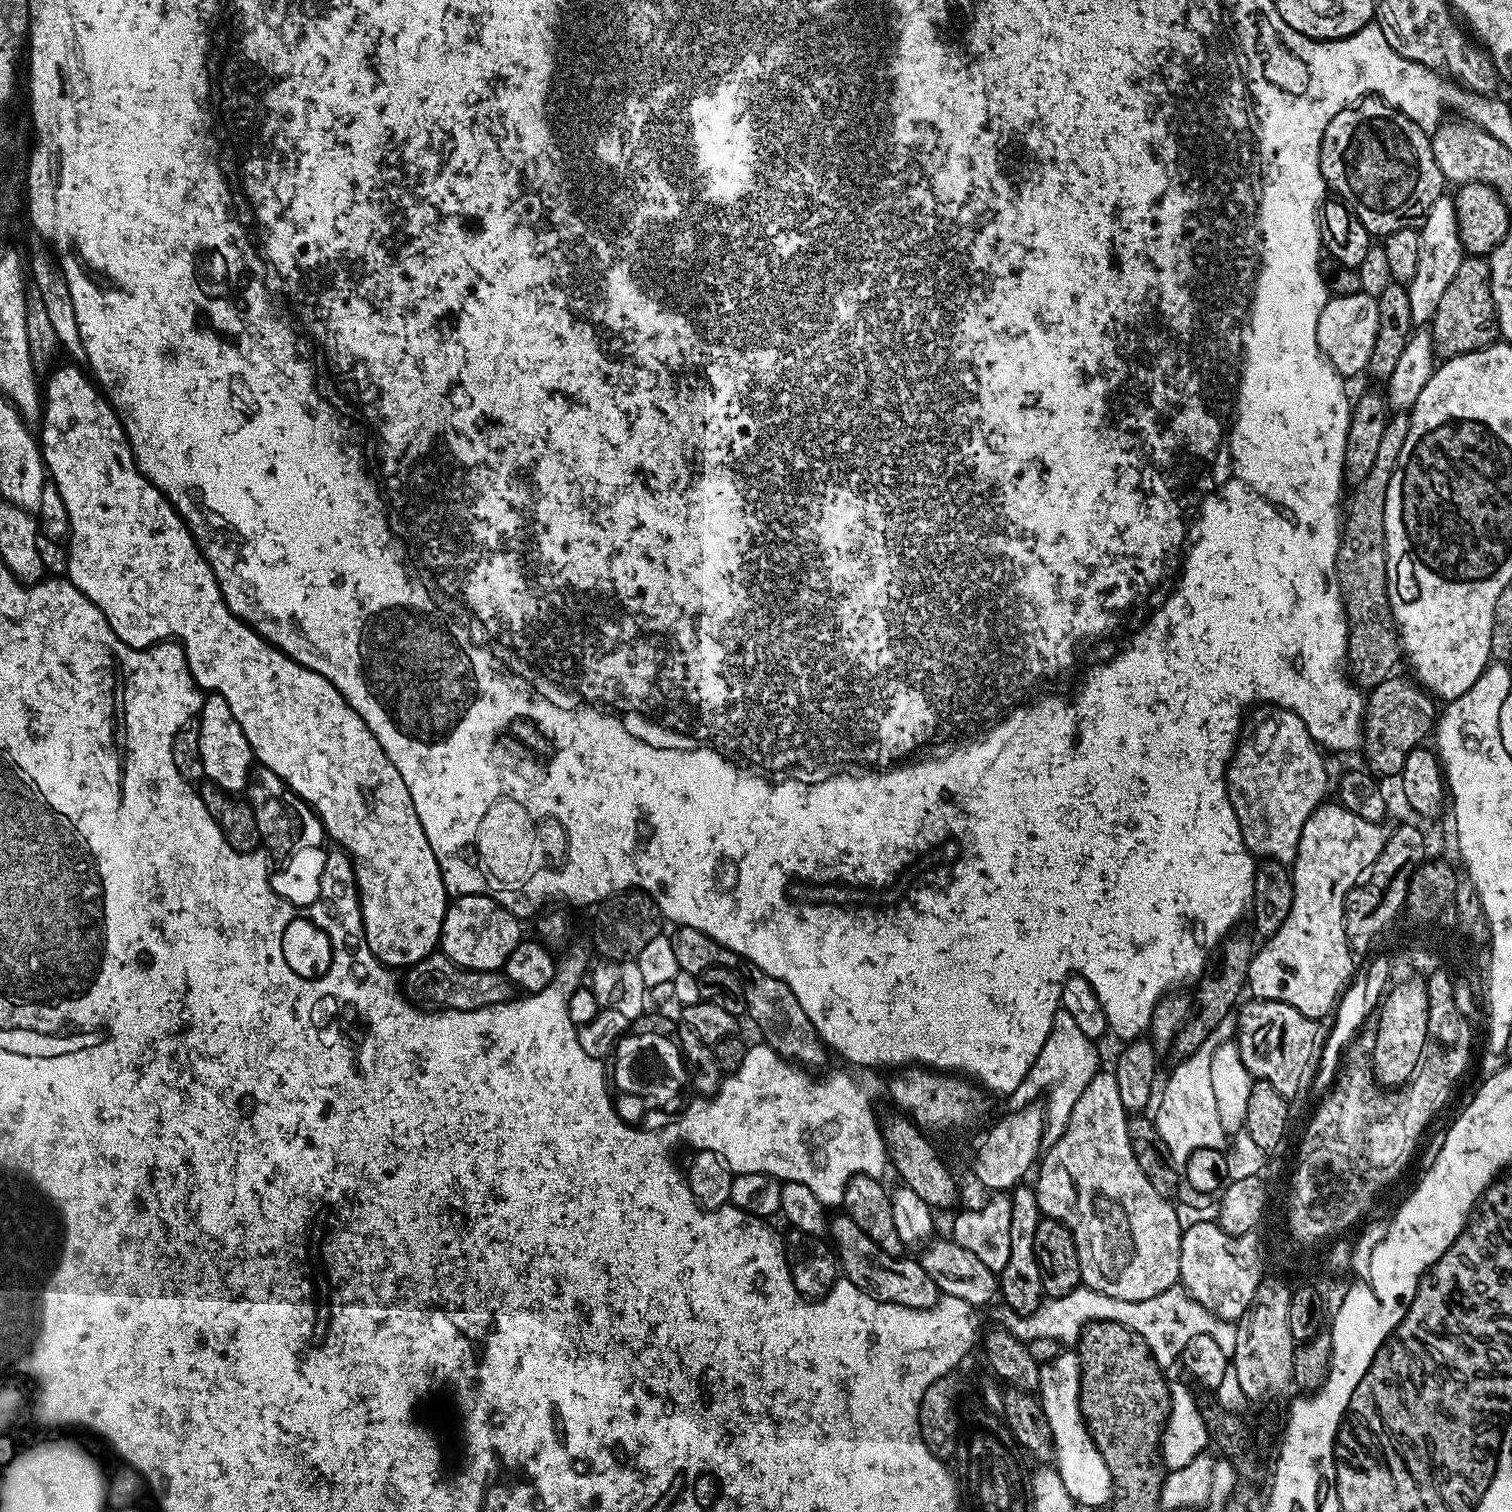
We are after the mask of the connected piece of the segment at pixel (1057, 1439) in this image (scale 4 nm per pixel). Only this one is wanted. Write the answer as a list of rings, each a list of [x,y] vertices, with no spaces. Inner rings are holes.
[[[1064,1350],[1061,1356],[1056,1356],[1048,1365],[1040,1369],[1040,1384],[1038,1400],[1043,1405],[1046,1418],[1052,1431],[1053,1446],[1055,1448],[1054,1467],[1060,1472],[1062,1482],[1066,1482],[1066,1490],[1070,1490],[1070,1498],[1076,1500],[1077,1505],[1088,1508],[1100,1508],[1109,1503],[1114,1496],[1114,1477],[1109,1461],[1092,1440],[1092,1433],[1080,1410],[1080,1357],[1075,1351]]]

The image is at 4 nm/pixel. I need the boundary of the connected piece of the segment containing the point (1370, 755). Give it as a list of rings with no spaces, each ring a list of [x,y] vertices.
[[[1393,674],[1372,687],[1366,696],[1362,745],[1364,744],[1364,756],[1368,759],[1367,767],[1380,778],[1399,774],[1406,762],[1406,754],[1427,741],[1424,739],[1427,738],[1428,731],[1431,728],[1433,731],[1438,720],[1437,701],[1425,689],[1411,679],[1408,680],[1403,680],[1399,674]]]

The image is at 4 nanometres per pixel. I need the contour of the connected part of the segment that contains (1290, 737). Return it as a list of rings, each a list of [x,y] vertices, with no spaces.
[[[1284,710],[1279,714],[1280,720],[1272,720],[1265,726],[1261,740],[1248,740],[1245,744],[1243,741],[1235,749],[1226,769],[1228,797],[1244,845],[1260,858],[1275,857],[1276,828],[1283,824],[1293,824],[1296,830],[1303,828],[1328,790],[1324,756],[1316,750],[1317,741],[1312,739],[1304,719],[1297,712]]]

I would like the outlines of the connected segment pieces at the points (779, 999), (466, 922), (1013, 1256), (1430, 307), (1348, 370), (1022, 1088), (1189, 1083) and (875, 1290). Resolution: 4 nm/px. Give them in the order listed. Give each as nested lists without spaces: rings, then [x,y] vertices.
[[[752,968],[752,981],[747,981],[744,994],[747,1004],[747,1019],[752,1019],[760,1027],[763,1043],[768,1044],[779,1056],[795,1062],[808,1070],[820,1068],[830,1057],[829,1049],[810,1022],[806,1018],[806,1010],[794,998],[790,986],[770,974],[766,974],[760,968]]]
[[[458,896],[449,903],[444,915],[438,948],[458,966],[495,972],[503,969],[510,950],[520,944],[520,924],[509,908],[491,896]]]
[[[1017,1186],[1011,1189],[1012,1221],[1010,1222],[1010,1262],[998,1273],[998,1296],[1012,1312],[1020,1316],[1039,1313],[1040,1301],[1045,1299],[1042,1288],[1042,1274],[1038,1258],[1034,1254],[1034,1234],[1042,1213],[1038,1206],[1035,1187]]]
[[[1451,195],[1440,196],[1438,202],[1434,202],[1434,206],[1430,206],[1430,210],[1422,221],[1419,234],[1418,270],[1407,285],[1407,289],[1412,323],[1416,326],[1424,326],[1431,321],[1446,286],[1450,286],[1454,274],[1458,274],[1458,266],[1466,259],[1466,253],[1460,245],[1460,235],[1458,234],[1456,201]]]
[[[1358,294],[1332,296],[1320,311],[1316,340],[1320,350],[1327,356],[1336,371],[1345,378],[1351,378],[1355,372],[1364,372],[1368,367],[1374,342],[1378,338],[1378,302],[1375,296]]]
[[[1056,1011],[1054,1022],[1050,1026],[1050,1034],[1046,1038],[1046,1042],[1042,1042],[1042,1050],[1038,1054],[1034,1066],[1030,1066],[1030,1070],[1026,1074],[1026,1078],[1022,1078],[1018,1090],[1014,1090],[1010,1094],[1013,1109],[1035,1105],[1036,1099],[1043,1092],[1048,1095],[1048,1108],[1043,1109],[1046,1121],[1044,1125],[1045,1141],[1056,1140],[1064,1133],[1070,1122],[1070,1110],[1074,1110],[1074,1102],[1078,1102],[1078,1098],[1082,1098],[1082,1090],[1086,1090],[1086,1086],[1090,1086],[1090,1078],[1094,1078],[1097,1072],[1101,1071],[1100,1052],[1096,1048],[1099,1047],[1093,1040],[1086,1038],[1086,1034],[1082,1034],[1081,1028],[1074,1022],[1074,1018],[1070,1018],[1068,1012]]]
[[[1229,1018],[1218,1022],[1214,1030],[1194,1050],[1194,1054],[1183,1057],[1180,1065],[1168,1076],[1164,1084],[1164,1093],[1159,1093],[1158,1103],[1155,1105],[1156,1114],[1154,1121],[1158,1134],[1162,1141],[1166,1142],[1170,1150],[1170,1160],[1176,1166],[1183,1166],[1194,1154],[1194,1150],[1203,1148],[1223,1149],[1224,1143],[1230,1140],[1229,1133],[1224,1131],[1222,1118],[1218,1118],[1218,1098],[1214,1098],[1214,1061],[1216,1059],[1216,1047],[1219,1044],[1229,1043],[1236,1035],[1236,1021]]]
[[[847,1213],[838,1214],[835,1219],[833,1217],[829,1221],[828,1234],[833,1238],[831,1241],[845,1279],[853,1282],[854,1286],[858,1286],[858,1290],[870,1294],[870,1298],[875,1300],[911,1308],[932,1308],[936,1305],[936,1301],[942,1295],[940,1287],[917,1259],[887,1254],[876,1242],[871,1242],[870,1238],[867,1238]]]

